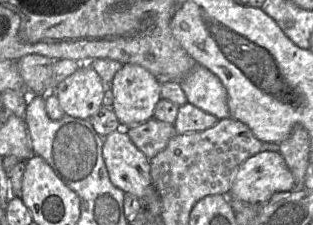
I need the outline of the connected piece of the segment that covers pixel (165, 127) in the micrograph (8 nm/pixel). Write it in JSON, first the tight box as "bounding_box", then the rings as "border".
{"bounding_box":[123,118,177,159],"border":[[[151,118],[141,124],[123,127],[134,145],[141,150],[148,159],[161,152],[169,140],[177,132],[174,124]]]}

